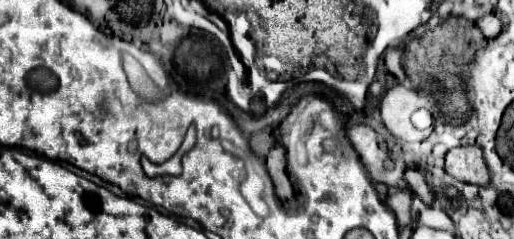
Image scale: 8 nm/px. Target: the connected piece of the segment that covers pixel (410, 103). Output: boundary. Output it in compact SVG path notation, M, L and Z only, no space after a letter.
M395 85L385 93L381 101L381 119L391 135L403 141L423 141L427 137L427 131L419 131L411 123L411 115L421 107L433 107L429 95L407 89L403 85Z

